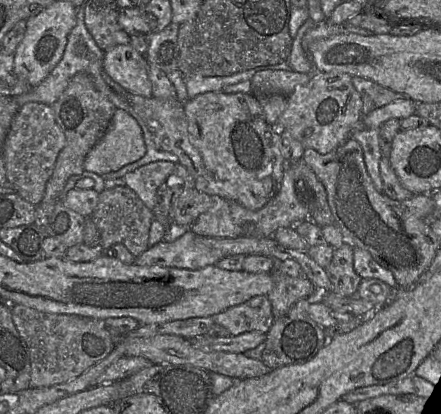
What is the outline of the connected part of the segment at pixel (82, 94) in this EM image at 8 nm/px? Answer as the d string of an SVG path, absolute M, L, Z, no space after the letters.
M79 72L71 78L67 88L52 104L52 108L55 120L65 134L66 145L59 152L53 173L46 184L42 202L55 202L62 198L69 177L83 173L87 153L104 136L117 109L95 88L92 78L85 72Z

